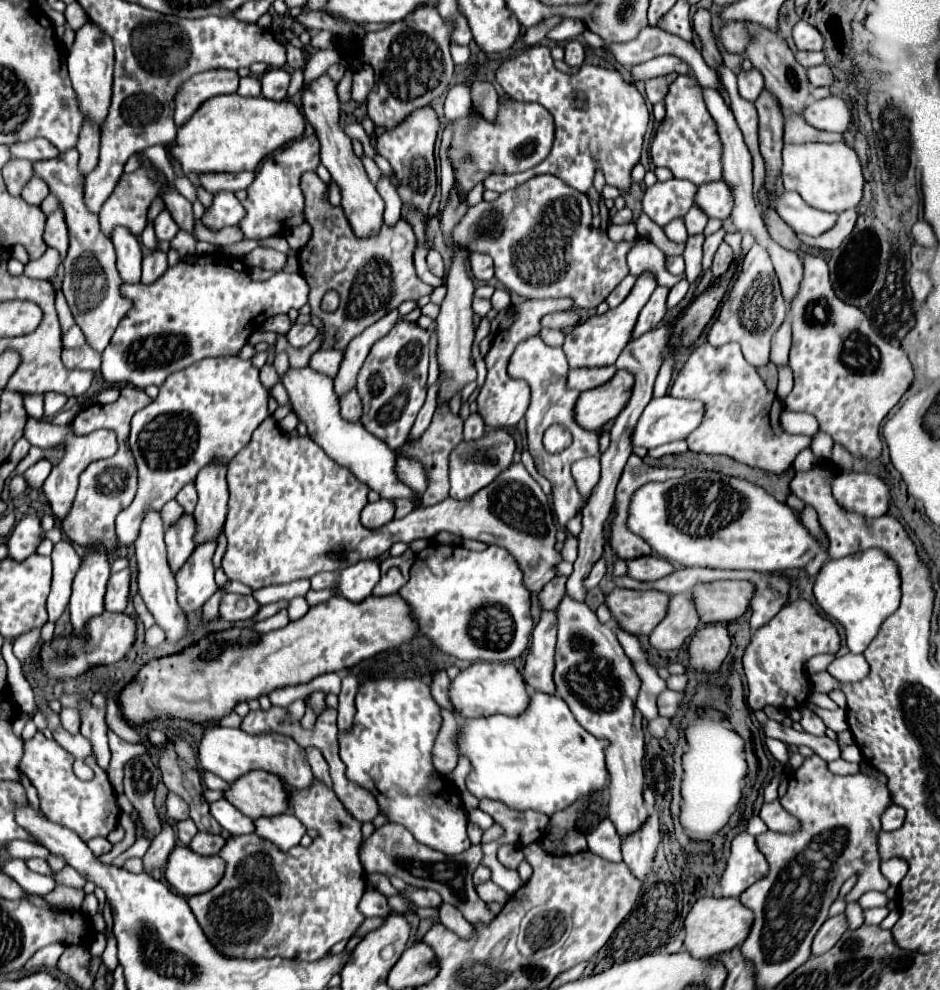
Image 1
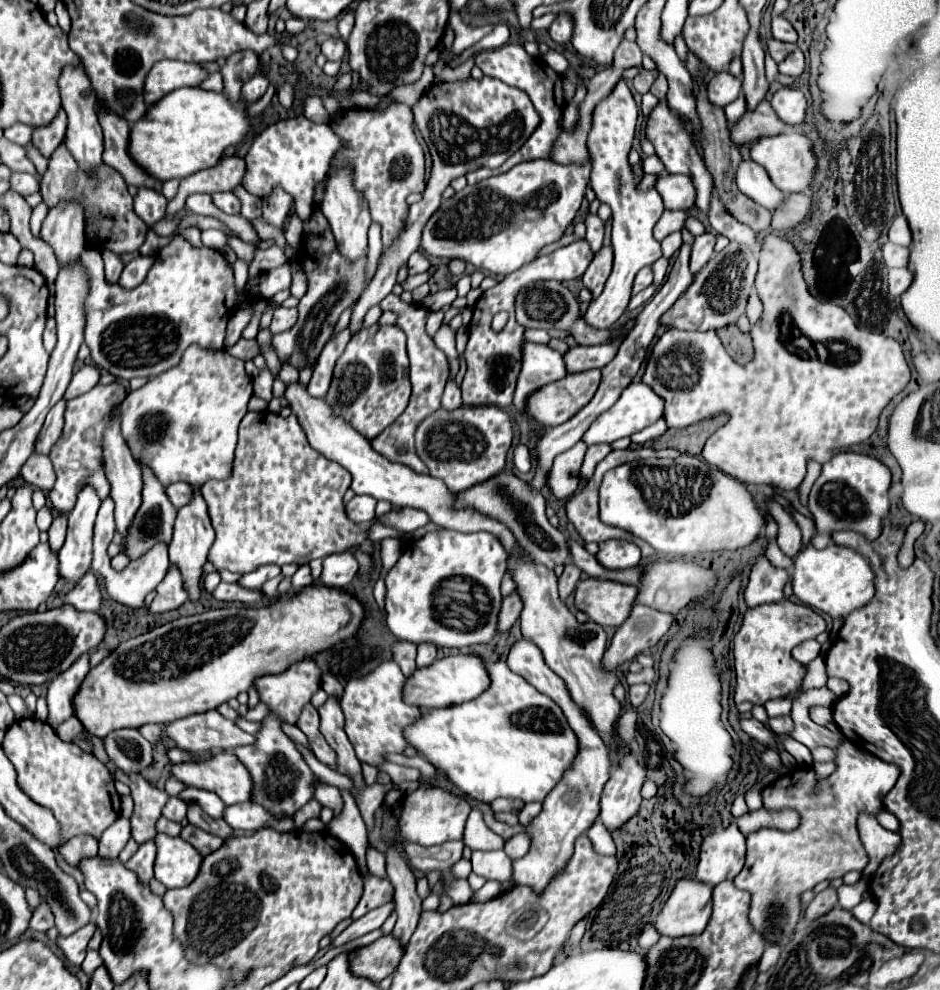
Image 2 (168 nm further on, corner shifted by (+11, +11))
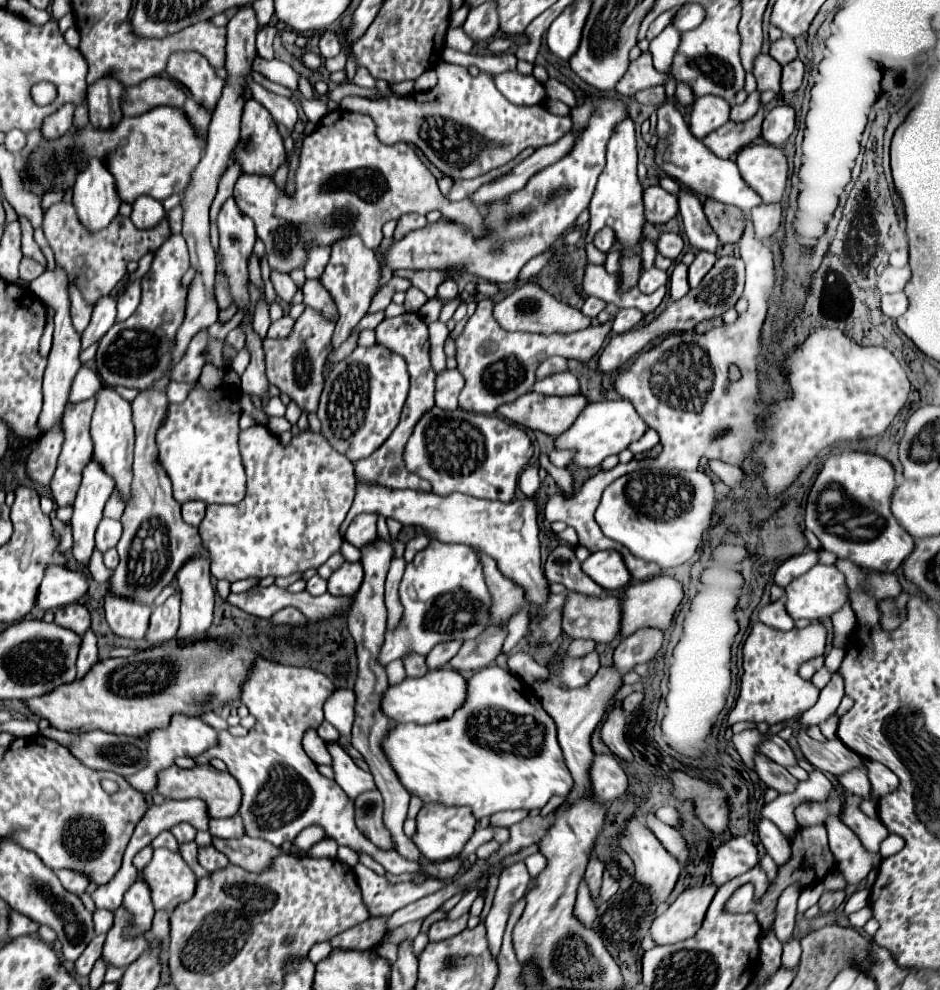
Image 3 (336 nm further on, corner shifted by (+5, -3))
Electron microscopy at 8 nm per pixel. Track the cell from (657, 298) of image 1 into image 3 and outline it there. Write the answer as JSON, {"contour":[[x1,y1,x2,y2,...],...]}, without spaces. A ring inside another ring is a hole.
{"contour":[[651,267,651,269,647,269,641,275,641,279,639,279,639,291,645,293,645,295,649,295,649,293,653,293,655,289,659,289,665,283,667,283,667,273,661,271,661,269,657,269,657,267]]}

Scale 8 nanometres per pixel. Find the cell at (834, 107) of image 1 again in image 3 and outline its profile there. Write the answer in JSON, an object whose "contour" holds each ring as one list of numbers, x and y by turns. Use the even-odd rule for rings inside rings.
{"contour":[[779,105,765,115,763,139,771,145,783,145,795,129,795,111,789,105]]}

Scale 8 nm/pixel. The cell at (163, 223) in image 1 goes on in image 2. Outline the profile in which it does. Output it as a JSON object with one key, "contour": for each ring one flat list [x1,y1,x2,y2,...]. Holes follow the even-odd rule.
{"contour":[[139,189,137,195,133,197,133,205,135,205,135,213,151,227,157,221,161,221,165,217,165,207,167,207,167,199,155,191,155,189]]}

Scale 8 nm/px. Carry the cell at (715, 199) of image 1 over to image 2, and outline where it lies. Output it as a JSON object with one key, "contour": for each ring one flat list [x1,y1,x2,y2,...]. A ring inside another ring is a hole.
{"contour":[[659,175,655,181,657,193,663,197,663,205,669,211,689,209,695,203,695,189,685,175]]}

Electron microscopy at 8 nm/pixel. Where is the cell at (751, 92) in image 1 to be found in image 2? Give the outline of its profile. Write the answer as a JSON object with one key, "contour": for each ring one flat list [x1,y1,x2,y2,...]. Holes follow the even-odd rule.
{"contour":[[719,73,707,83,707,99,715,107,725,107,741,93,741,79,731,73]]}

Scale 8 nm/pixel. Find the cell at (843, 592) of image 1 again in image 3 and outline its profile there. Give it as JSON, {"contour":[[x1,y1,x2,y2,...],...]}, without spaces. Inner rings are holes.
{"contour":[[817,565,809,569,805,575,793,579,785,587,785,607,793,619,823,619,837,613,849,601,849,587,845,575,835,565]]}

